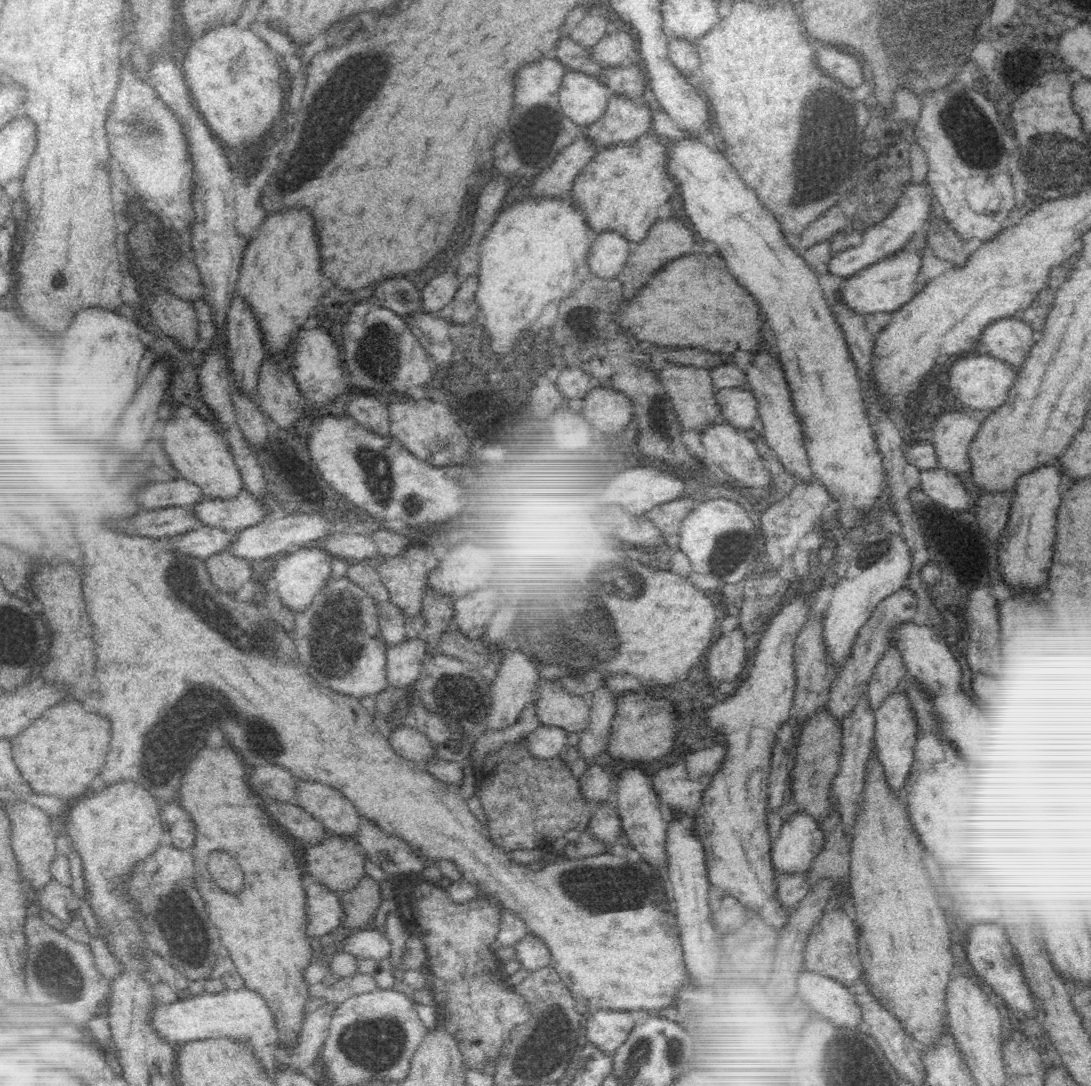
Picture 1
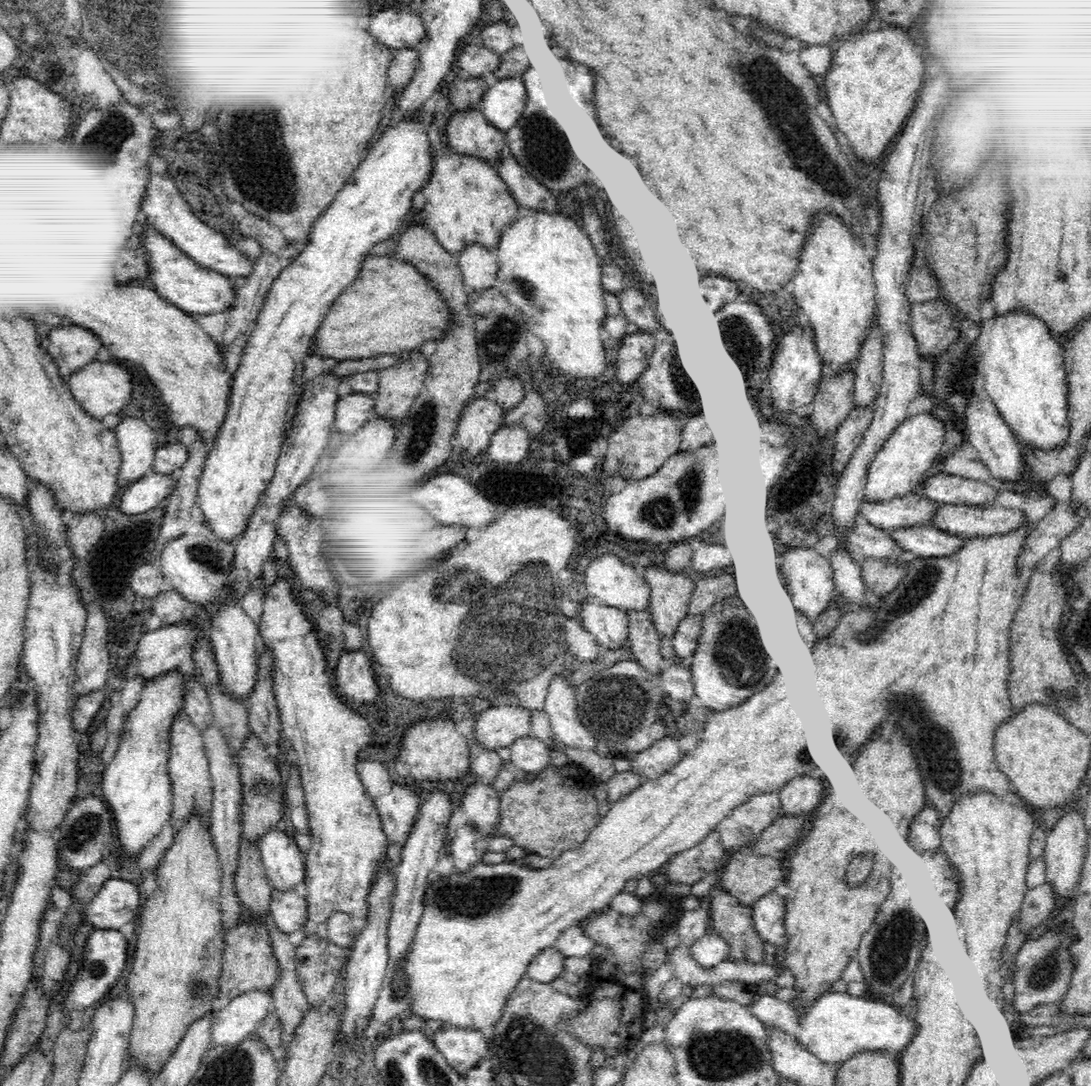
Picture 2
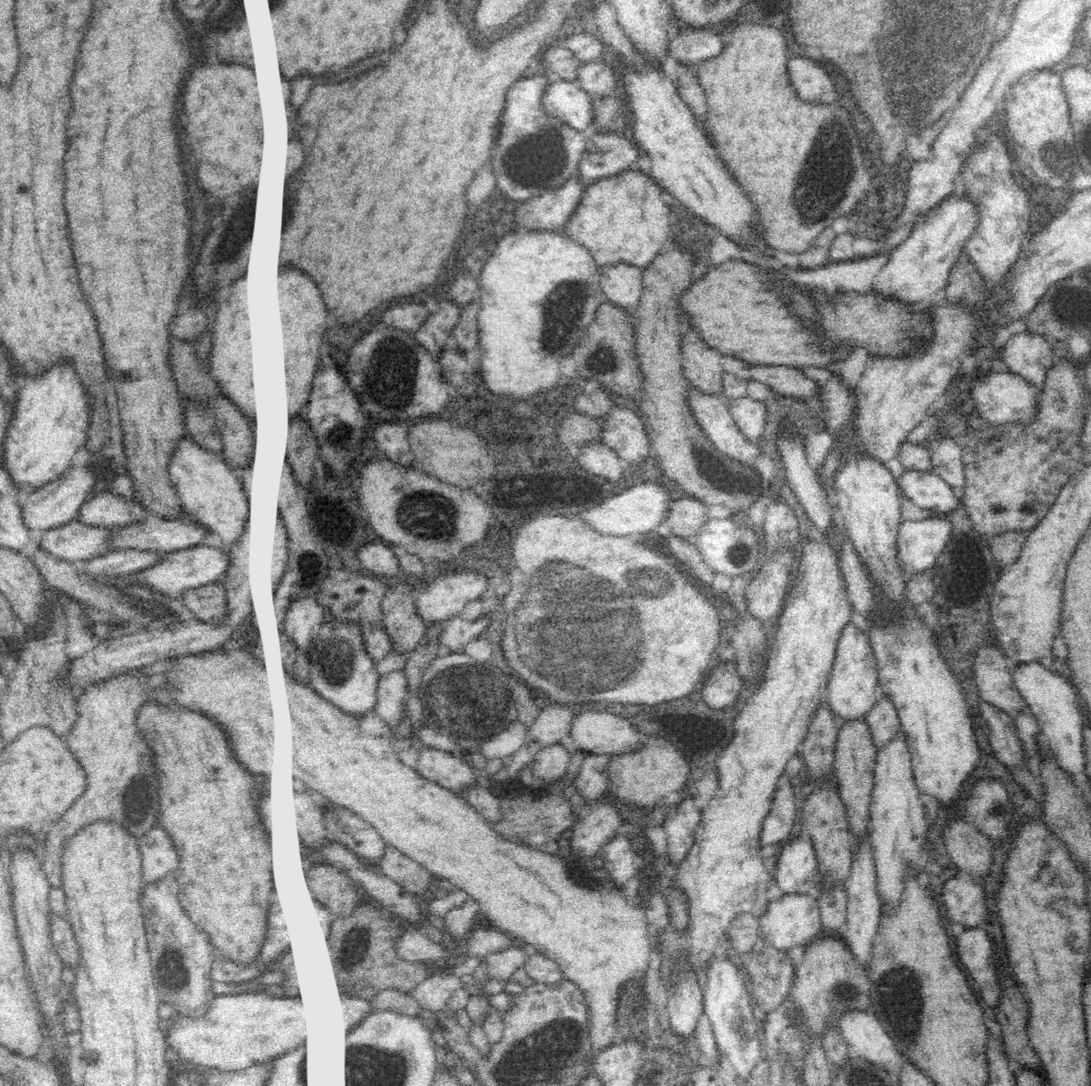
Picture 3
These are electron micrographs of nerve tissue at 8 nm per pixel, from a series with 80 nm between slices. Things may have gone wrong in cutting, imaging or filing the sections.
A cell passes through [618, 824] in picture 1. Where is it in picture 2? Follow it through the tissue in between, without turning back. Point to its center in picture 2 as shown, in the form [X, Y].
[468, 845]

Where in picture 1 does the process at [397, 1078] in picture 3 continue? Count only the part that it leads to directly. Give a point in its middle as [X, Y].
[375, 1034]

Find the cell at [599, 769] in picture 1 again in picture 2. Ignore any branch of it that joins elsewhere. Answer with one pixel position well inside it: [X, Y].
[480, 803]

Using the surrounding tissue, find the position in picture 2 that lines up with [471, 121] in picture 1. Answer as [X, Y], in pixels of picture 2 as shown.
[636, 114]

